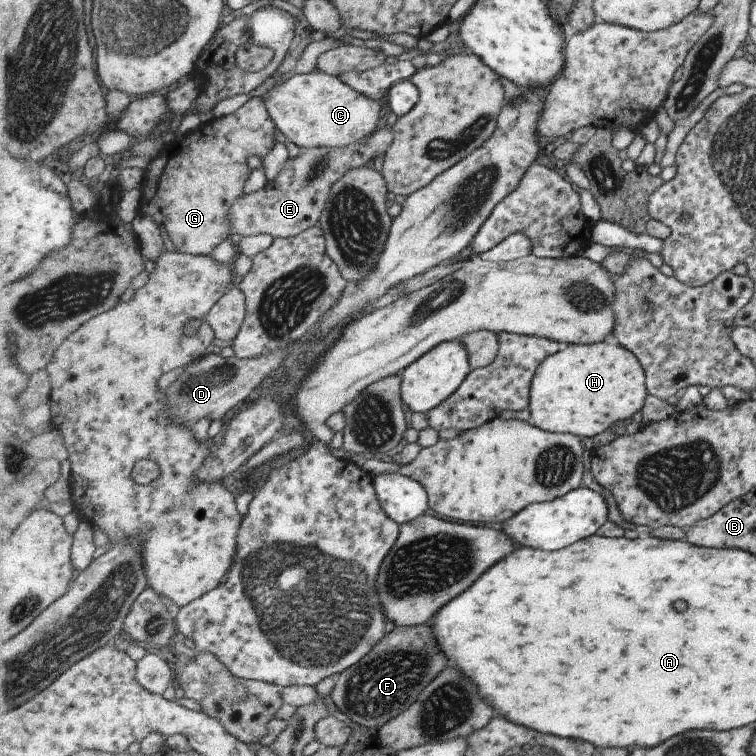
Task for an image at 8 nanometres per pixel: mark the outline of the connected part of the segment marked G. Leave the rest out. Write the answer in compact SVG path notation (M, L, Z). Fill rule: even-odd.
M261 96L251 98L251 100L247 101L241 108L230 115L213 118L207 122L203 122L196 130L193 130L193 132L175 136L169 143L160 146L158 150L152 153L151 162L144 170L144 178L142 181L143 206L141 208L141 214L143 214L143 216L149 216L160 231L170 238L177 250L187 254L210 256L211 252L233 232L234 224L231 224L231 220L229 220L229 212L231 212L233 206L237 204L237 200L241 200L240 179L243 178L245 171L249 170L249 158L251 158L251 156L258 156L260 158L269 156L269 153L276 147L275 133L277 132L276 124L269 114L269 109L265 108L265 101Z

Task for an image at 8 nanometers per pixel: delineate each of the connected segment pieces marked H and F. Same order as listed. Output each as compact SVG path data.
M612 341L568 344L537 369L528 408L530 423L552 433L597 436L641 414L649 395L644 365L632 350Z
M423 623L421 626L396 626L360 663L349 667L347 671L335 677L335 686L331 692L334 704L352 721L369 729L379 730L389 720L393 720L412 704L434 678L437 678L448 666L447 656L441 652L437 638L433 636L433 626Z

